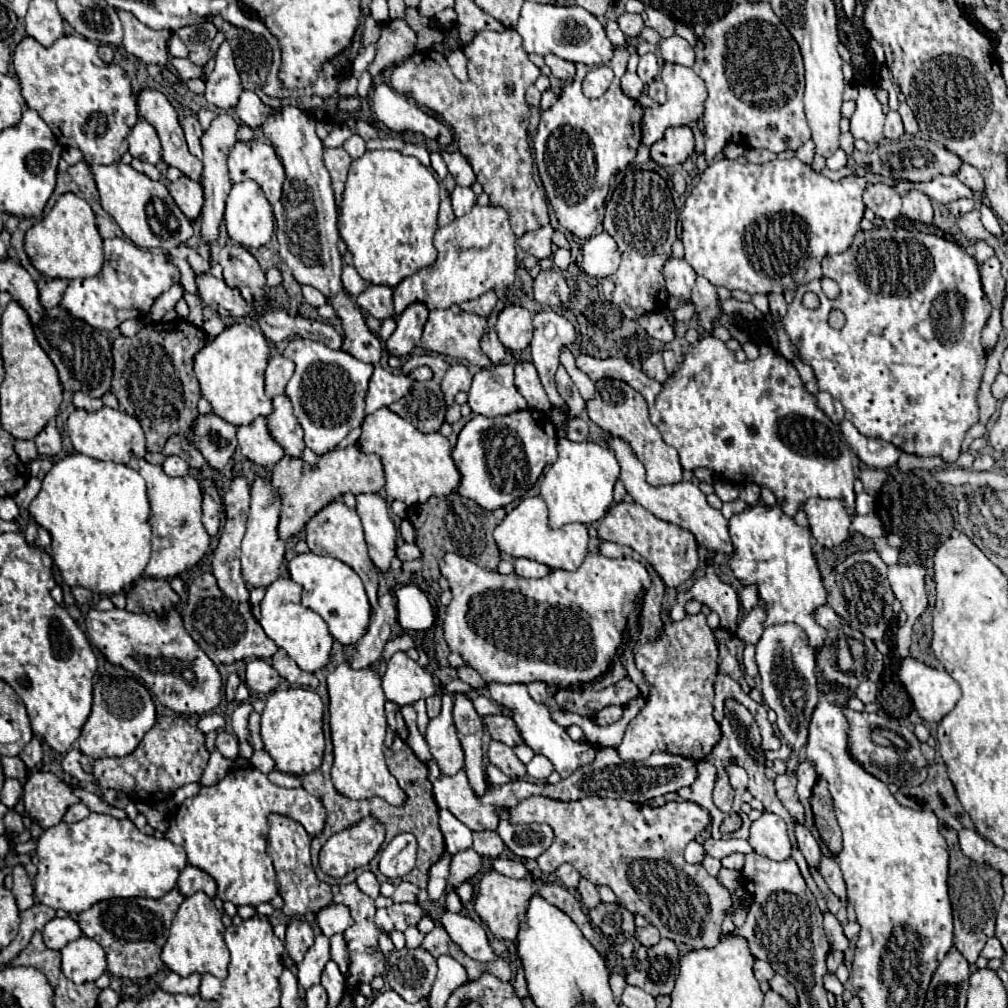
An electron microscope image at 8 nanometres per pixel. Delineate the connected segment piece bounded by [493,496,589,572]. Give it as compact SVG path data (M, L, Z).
M541 496L525 498L495 528L493 536L495 536L499 550L505 554L511 554L515 558L523 556L523 558L541 562L541 564L549 566L551 570L575 572L583 564L583 560L589 552L587 550L587 542L589 542L587 526L585 524L567 524L567 526L563 526L563 530L551 530L547 524L547 518L549 518L549 510L547 510L547 504L543 502Z

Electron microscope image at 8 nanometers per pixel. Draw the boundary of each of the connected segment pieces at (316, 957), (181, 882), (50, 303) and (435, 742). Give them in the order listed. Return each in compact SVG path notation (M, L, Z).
M323 934L315 936L315 944L307 950L303 962L297 966L297 980L299 984L309 990L311 986L319 984L319 976L329 962L329 938Z
M187 864L187 866L183 868L183 872L179 874L177 888L181 890L183 896L191 896L191 894L195 894L195 892L205 892L207 896L213 898L213 896L217 894L217 884L215 884L215 880L213 880L207 872L203 872L201 868L191 866L191 864Z
M47 280L47 284L41 288L39 292L39 298L41 298L41 304L45 308L53 308L53 306L59 306L63 294L67 290L67 280Z
M442 694L441 699L441 714L429 720L425 740L441 772L453 776L463 768L463 750L453 724L453 700L449 694Z

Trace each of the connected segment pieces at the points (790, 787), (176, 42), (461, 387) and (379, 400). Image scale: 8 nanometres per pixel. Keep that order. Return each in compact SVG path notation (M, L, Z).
M783 772L775 778L775 788L777 788L777 796L783 802L783 806L789 810L789 814L793 816L793 820L797 822L805 822L803 818L803 806L797 798L795 792L797 786L797 774L795 772Z
M175 34L169 38L169 54L175 56L175 58L187 58L189 56L187 46Z
M463 364L451 366L441 382L441 390L447 404L453 404L457 392L469 392L469 388L471 388L471 372Z
M375 366L375 372L369 382L365 414L373 414L379 408L391 406L399 398L407 396L411 386L413 386L413 378L409 378L405 374L393 374L381 366Z

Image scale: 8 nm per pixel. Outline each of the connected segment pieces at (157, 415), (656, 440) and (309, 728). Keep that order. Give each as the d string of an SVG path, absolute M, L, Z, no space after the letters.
M187 320L147 324L133 338L117 336L113 342L113 394L119 398L119 410L131 414L141 422L147 436L147 450L161 452L167 438L173 434L187 436L191 422L195 420L199 382L193 372L195 354L207 344L207 336L201 328Z
M599 380L597 382L597 394L593 400L587 402L587 416L607 434L621 438L627 442L637 456L637 460L645 466L647 482L651 486L665 486L665 484L677 484L683 480L683 468L679 464L677 450L667 446L659 434L659 430L651 424L647 402L645 398L635 392L631 386L627 386L623 380Z
M287 688L271 692L261 714L261 736L265 742L265 750L275 760L275 768L279 772L295 776L315 772L321 766L325 752L321 698L307 688Z

